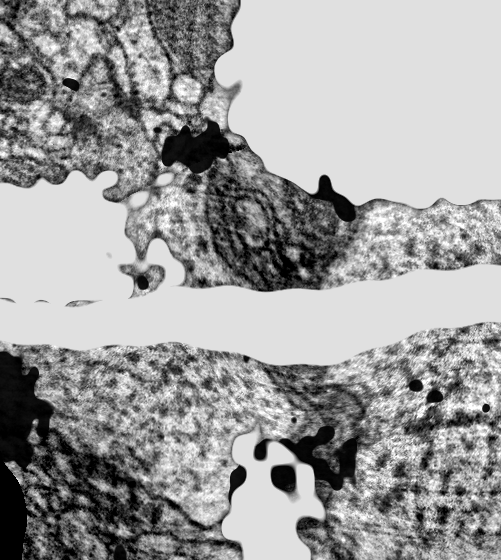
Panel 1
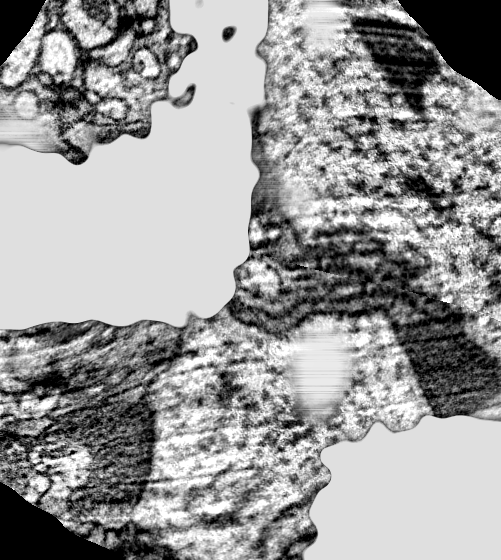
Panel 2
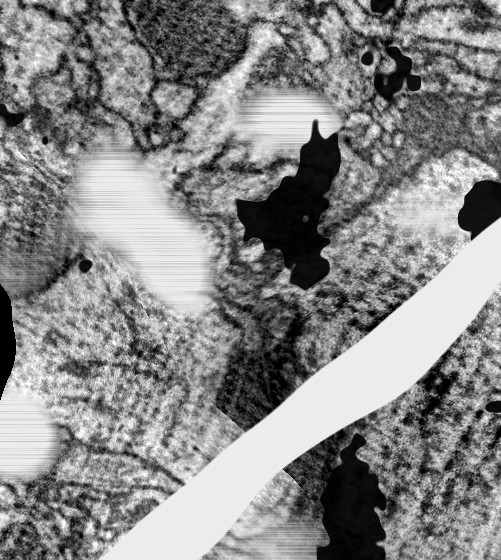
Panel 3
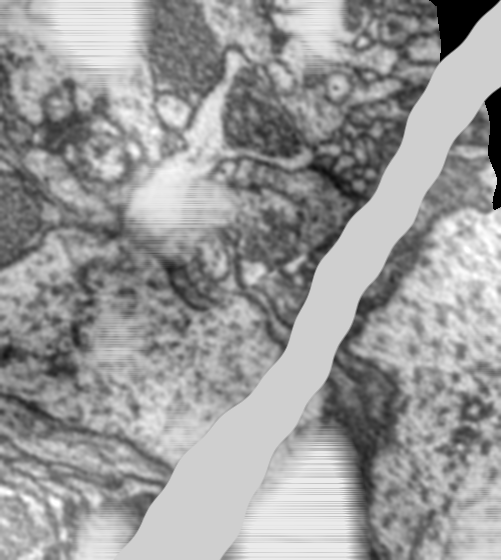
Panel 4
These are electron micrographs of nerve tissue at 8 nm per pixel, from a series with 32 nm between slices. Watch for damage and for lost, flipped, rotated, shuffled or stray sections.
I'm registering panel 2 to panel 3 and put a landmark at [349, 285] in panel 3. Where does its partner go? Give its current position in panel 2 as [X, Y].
[342, 175]

